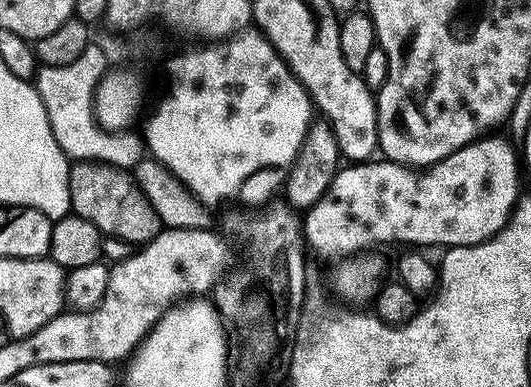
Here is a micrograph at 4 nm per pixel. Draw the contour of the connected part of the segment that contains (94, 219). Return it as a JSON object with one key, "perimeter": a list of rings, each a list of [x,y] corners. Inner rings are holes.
{"perimeter":[[[100,162],[77,163],[69,169],[72,215],[87,218],[87,222],[99,229],[102,237],[114,236],[117,240],[135,244],[133,246],[144,246],[158,234],[162,217],[153,209],[151,202],[147,202],[143,190],[139,190],[132,171]]]}

